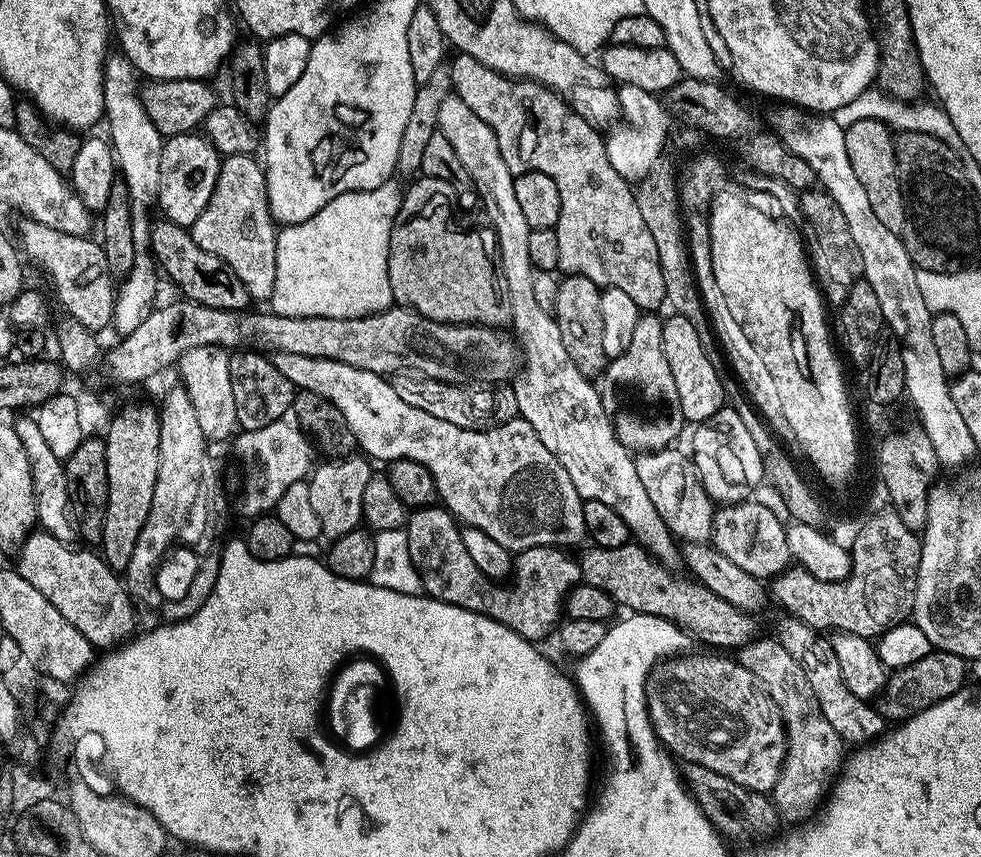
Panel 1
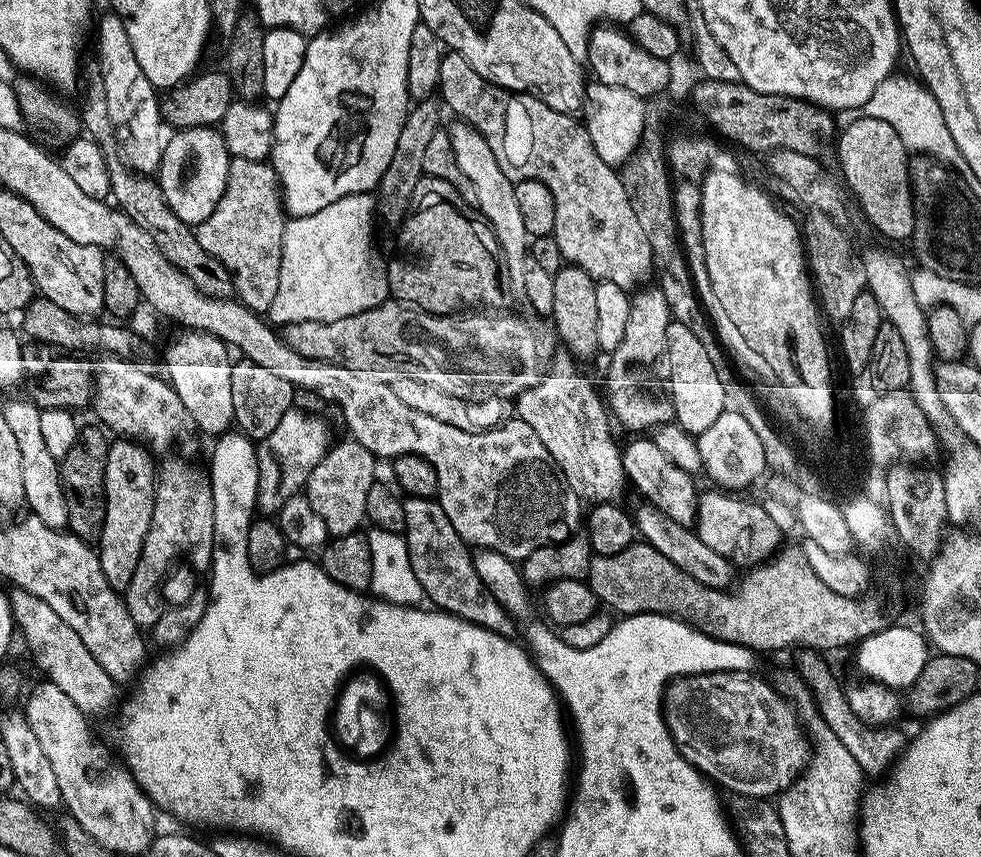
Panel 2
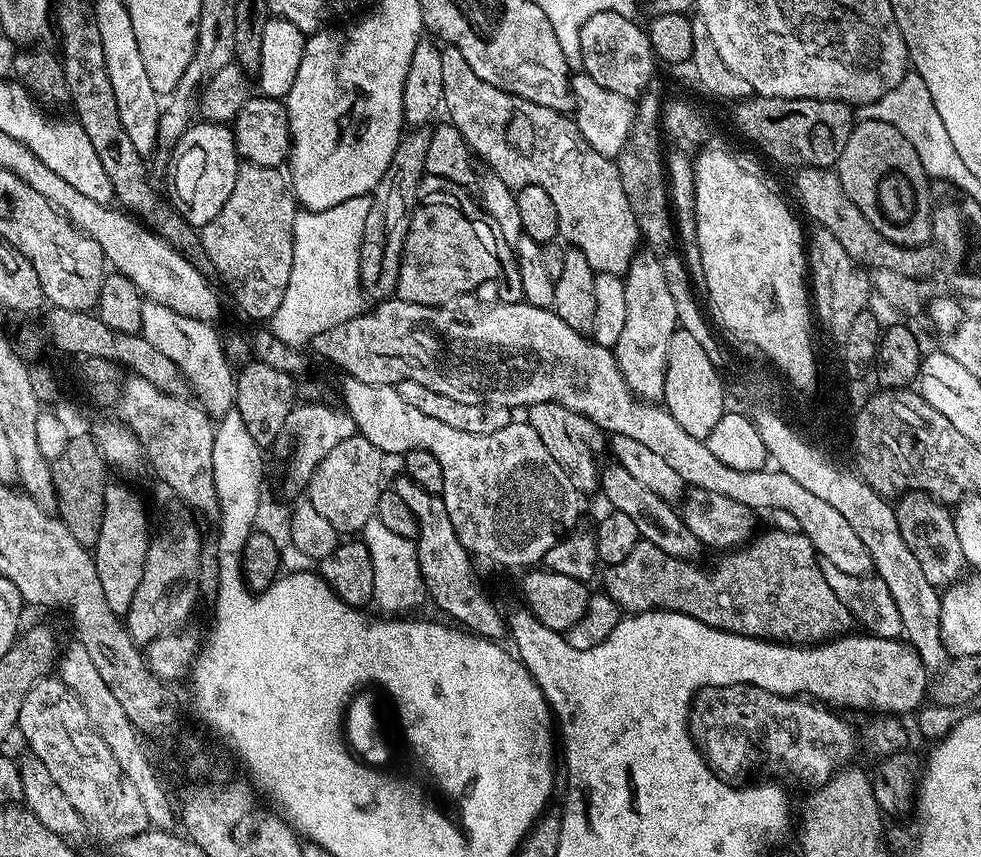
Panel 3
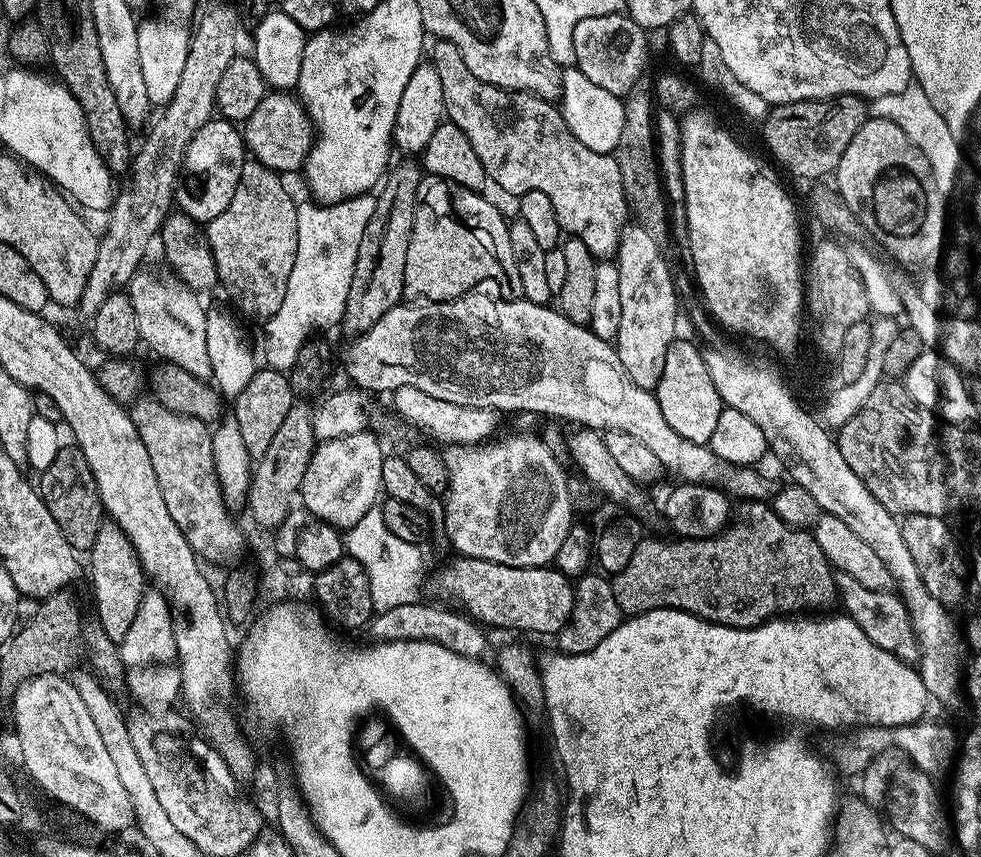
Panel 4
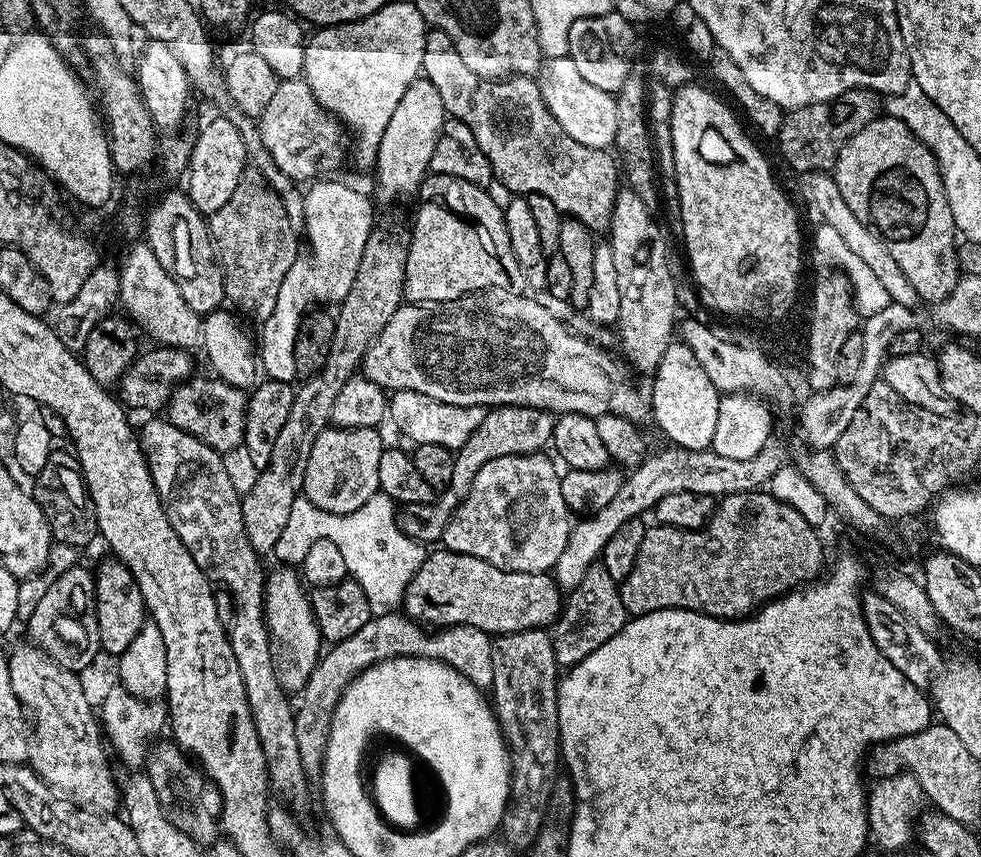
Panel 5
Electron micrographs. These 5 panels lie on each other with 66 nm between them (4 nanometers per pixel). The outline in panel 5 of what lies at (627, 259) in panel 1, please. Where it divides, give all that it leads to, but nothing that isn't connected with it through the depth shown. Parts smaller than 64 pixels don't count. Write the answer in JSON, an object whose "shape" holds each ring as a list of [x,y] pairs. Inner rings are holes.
{"shape":[[[432,28],[427,33],[421,66],[423,79],[434,82],[437,87],[445,113],[453,120],[466,122],[466,126],[474,130],[478,146],[482,146],[482,152],[486,154],[486,158],[490,158],[493,179],[510,191],[508,193],[518,196],[545,194],[561,215],[582,222],[596,234],[611,227],[614,202],[620,189],[617,159],[607,149],[584,146],[566,133],[546,106],[540,85],[533,77],[512,76],[503,80],[487,80],[474,74],[474,70],[470,70],[470,66],[462,62],[462,54],[458,54],[454,42],[450,42],[446,33],[437,28]]]}

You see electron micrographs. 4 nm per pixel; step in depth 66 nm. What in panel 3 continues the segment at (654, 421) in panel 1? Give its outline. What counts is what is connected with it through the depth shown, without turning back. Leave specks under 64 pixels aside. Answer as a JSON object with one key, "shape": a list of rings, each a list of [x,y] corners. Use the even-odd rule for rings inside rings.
{"shape":[[[652,250],[637,251],[623,274],[626,286],[626,323],[614,349],[618,370],[639,400],[660,402],[664,398],[667,370],[667,347],[670,336],[678,329],[674,301],[666,286],[660,265],[661,257]]]}

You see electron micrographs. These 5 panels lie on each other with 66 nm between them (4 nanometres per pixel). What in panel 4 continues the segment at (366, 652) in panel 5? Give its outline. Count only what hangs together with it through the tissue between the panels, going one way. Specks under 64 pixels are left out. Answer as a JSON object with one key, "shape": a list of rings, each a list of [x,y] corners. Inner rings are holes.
{"shape":[[[417,602],[406,606],[394,606],[394,610],[376,612],[370,621],[370,629],[380,642],[390,640],[433,640],[463,656],[483,657],[488,648],[488,640],[484,637],[485,629],[471,616],[448,606],[435,608],[432,604]]]}

